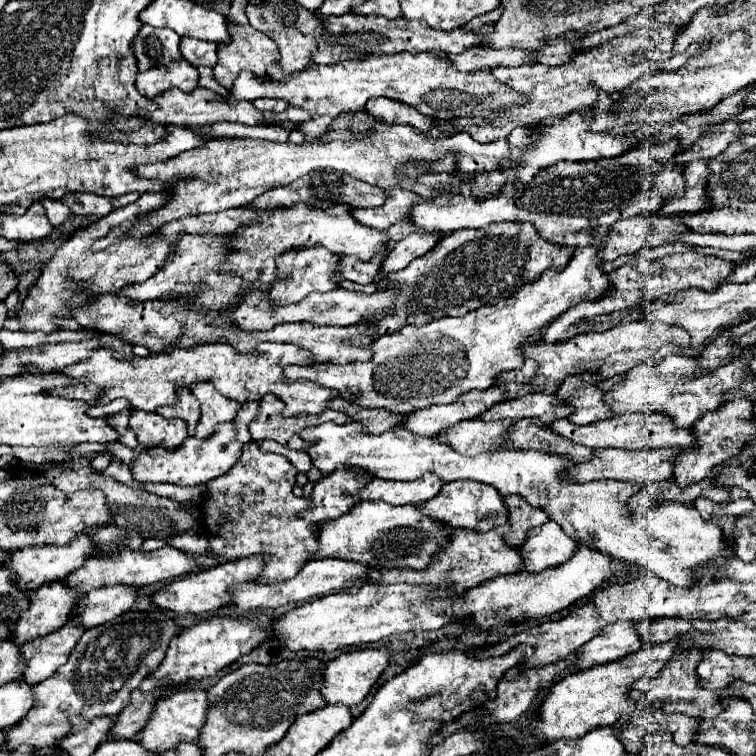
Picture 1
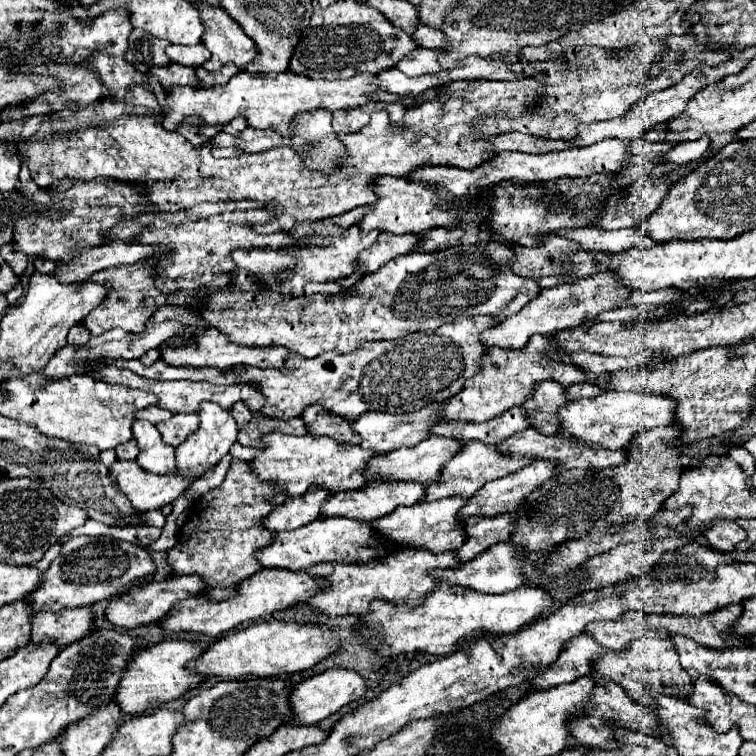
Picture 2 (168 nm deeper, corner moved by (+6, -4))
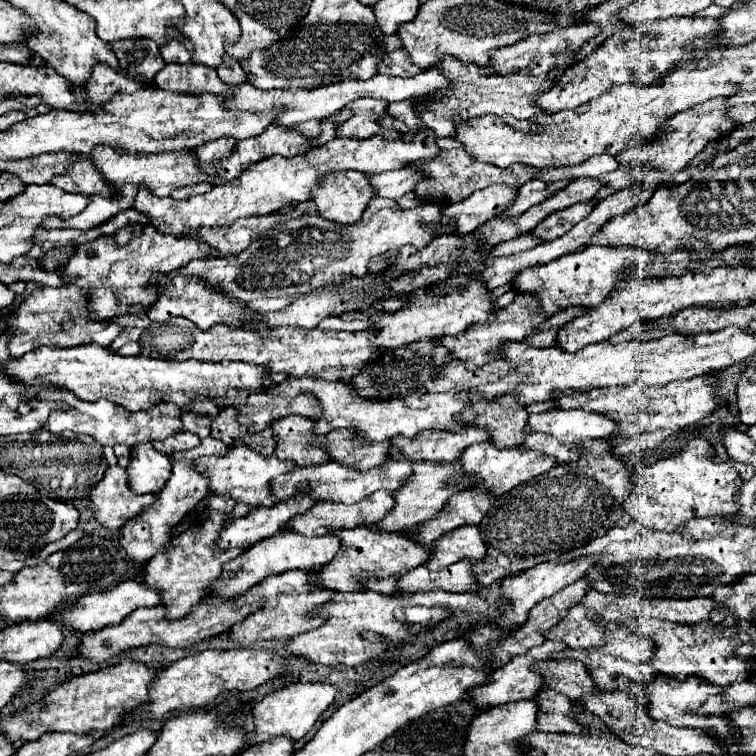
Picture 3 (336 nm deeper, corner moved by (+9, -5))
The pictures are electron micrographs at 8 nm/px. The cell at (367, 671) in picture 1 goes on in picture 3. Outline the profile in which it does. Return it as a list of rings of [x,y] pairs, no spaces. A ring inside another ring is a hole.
[[[294,683],[266,695],[252,707],[256,729],[252,733],[246,733],[244,747],[264,743],[268,737],[290,737],[294,741],[302,739],[312,729],[316,719],[328,709],[328,705],[334,701],[336,695],[338,695],[338,689],[326,683]]]

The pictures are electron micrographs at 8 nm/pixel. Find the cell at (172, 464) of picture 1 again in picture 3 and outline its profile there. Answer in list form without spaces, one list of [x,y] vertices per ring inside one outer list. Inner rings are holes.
[[[114,465],[106,469],[102,481],[96,483],[88,499],[92,503],[94,519],[100,525],[108,529],[120,529],[128,519],[152,505],[156,495],[136,495],[130,491],[126,469]]]

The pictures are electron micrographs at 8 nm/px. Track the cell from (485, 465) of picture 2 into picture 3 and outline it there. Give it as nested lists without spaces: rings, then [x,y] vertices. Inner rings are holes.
[[[416,463],[416,465],[412,465],[412,475],[404,481],[404,485],[400,489],[396,489],[392,493],[392,497],[394,497],[392,511],[374,527],[378,531],[396,533],[404,527],[418,525],[424,519],[432,519],[432,515],[438,515],[438,511],[444,505],[444,501],[448,499],[448,495],[454,495],[456,491],[462,491],[464,487],[468,487],[466,479],[460,479],[460,483],[456,483],[456,487],[446,487],[446,479],[448,479],[448,475],[452,475],[452,471],[456,471],[456,463]]]

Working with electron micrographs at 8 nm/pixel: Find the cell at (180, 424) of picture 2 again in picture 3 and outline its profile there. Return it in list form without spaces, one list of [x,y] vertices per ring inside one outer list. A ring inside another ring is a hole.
[[[178,433],[178,435],[172,435],[164,441],[156,441],[154,443],[154,449],[156,451],[164,451],[164,455],[172,455],[176,451],[188,451],[188,449],[194,449],[200,445],[200,437],[194,435],[194,433]]]

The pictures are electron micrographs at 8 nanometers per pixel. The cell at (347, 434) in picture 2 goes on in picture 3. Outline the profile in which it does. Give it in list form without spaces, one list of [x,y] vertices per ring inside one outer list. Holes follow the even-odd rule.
[[[300,415],[276,419],[270,427],[276,439],[276,457],[280,461],[292,461],[296,465],[320,465],[328,461],[324,449],[316,443],[316,435],[312,435],[312,419],[304,419]]]

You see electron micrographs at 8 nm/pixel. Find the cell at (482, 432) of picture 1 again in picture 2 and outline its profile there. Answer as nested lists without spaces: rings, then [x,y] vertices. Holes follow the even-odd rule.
[[[429,436],[427,440],[415,444],[413,448],[399,448],[393,450],[385,456],[375,456],[375,460],[371,460],[371,466],[367,470],[369,480],[379,480],[379,476],[387,476],[391,482],[393,480],[411,480],[411,482],[435,482],[439,478],[439,472],[443,468],[445,462],[449,462],[453,456],[459,454],[459,450],[463,448],[463,444],[455,438],[445,438],[445,436]]]

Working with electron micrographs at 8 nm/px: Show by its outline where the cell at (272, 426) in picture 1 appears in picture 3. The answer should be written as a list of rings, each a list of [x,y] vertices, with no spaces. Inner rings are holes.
[[[222,409],[220,415],[218,415],[218,417],[214,419],[214,423],[212,423],[212,433],[210,433],[210,437],[220,439],[220,441],[226,443],[226,445],[240,443],[246,435],[248,435],[248,431],[244,431],[244,427],[240,427],[240,425],[236,423],[236,411]]]

